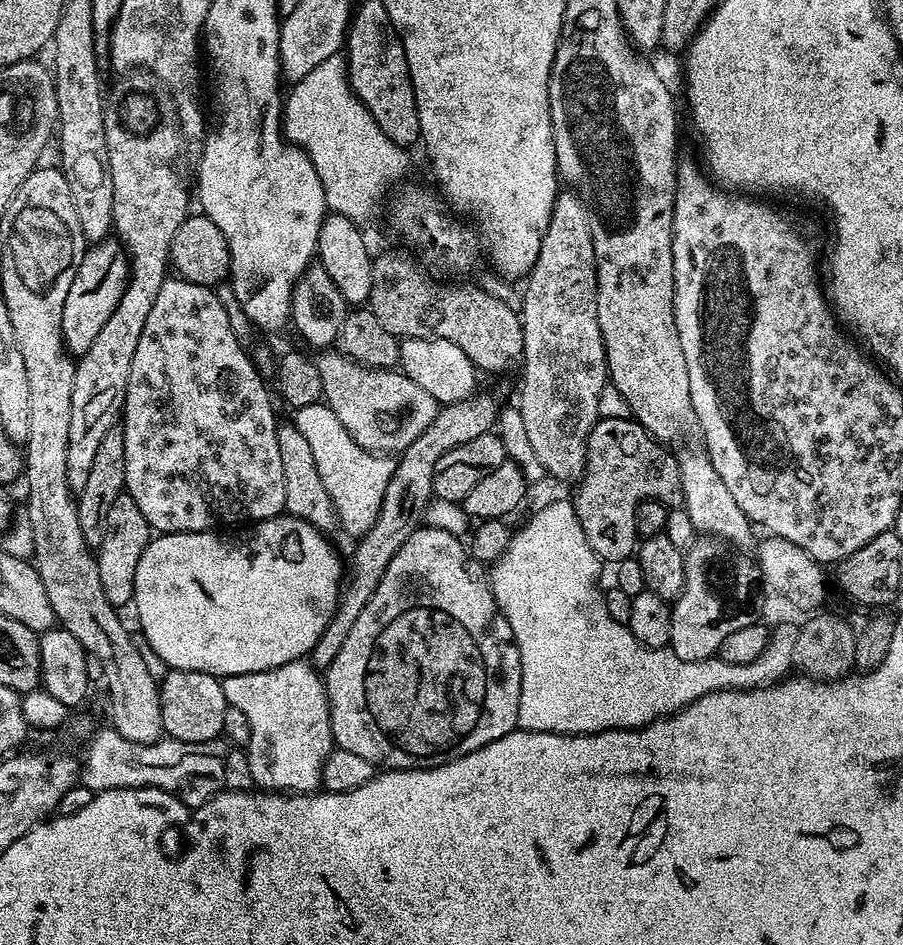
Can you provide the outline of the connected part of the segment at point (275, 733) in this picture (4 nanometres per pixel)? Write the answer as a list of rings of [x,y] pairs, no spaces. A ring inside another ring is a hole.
[[[295,660],[274,670],[225,676],[222,683],[228,707],[242,710],[242,714],[246,714],[250,721],[250,742],[246,753],[255,787],[285,794],[315,793],[321,787],[322,766],[334,747],[328,693],[324,690],[321,673],[316,671],[311,663]]]

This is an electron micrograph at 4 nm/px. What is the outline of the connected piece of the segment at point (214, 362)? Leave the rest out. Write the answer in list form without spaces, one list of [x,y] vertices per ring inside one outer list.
[[[165,278],[154,307],[142,326],[142,338],[138,338],[138,350],[134,350],[134,362],[130,362],[130,378],[124,391],[122,425],[125,432],[125,482],[126,495],[134,498],[142,518],[146,518],[149,529],[165,534],[204,534],[216,530],[219,524],[247,525],[249,522],[269,520],[284,512],[286,502],[286,478],[282,478],[282,454],[278,454],[278,419],[272,409],[272,396],[264,385],[265,377],[257,371],[253,357],[240,345],[232,320],[224,309],[224,304],[206,284],[195,284],[179,278]]]

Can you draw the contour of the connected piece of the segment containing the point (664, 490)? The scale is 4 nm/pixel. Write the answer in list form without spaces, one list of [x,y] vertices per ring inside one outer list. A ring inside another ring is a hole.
[[[607,416],[597,420],[588,435],[588,457],[584,463],[584,472],[575,485],[574,503],[578,522],[582,522],[582,534],[586,534],[586,542],[590,542],[590,550],[594,550],[601,561],[619,562],[629,559],[638,548],[638,537],[634,530],[634,510],[637,506],[644,500],[656,500],[665,506],[676,506],[683,501],[684,495],[679,459],[675,455],[671,456],[669,449],[635,420]]]

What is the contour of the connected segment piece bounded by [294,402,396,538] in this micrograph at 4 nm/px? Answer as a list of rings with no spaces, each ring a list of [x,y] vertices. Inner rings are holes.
[[[323,402],[295,409],[294,416],[296,416],[294,423],[302,438],[310,442],[310,451],[314,454],[314,466],[318,466],[318,478],[322,478],[322,486],[326,486],[326,494],[330,496],[330,502],[336,511],[339,531],[342,530],[353,538],[366,535],[370,526],[374,526],[374,518],[378,518],[386,486],[390,486],[390,478],[396,469],[396,460],[391,455],[368,452],[362,446],[358,446],[358,442],[354,442],[350,434],[346,434],[346,426],[342,426],[342,422],[334,418],[334,410],[330,410]]]

